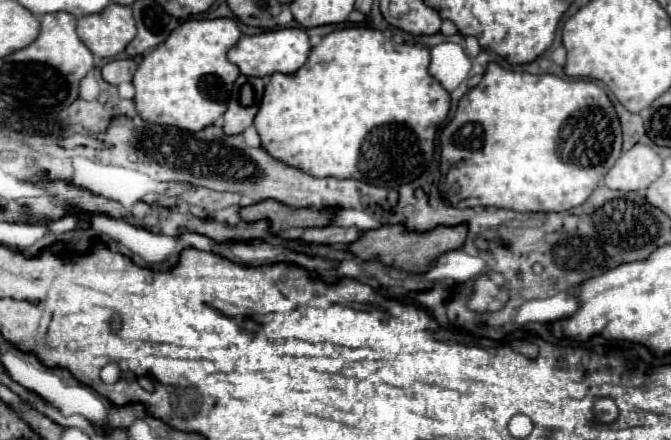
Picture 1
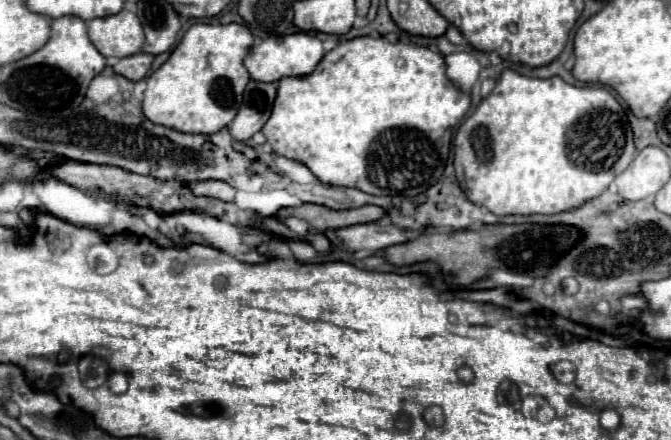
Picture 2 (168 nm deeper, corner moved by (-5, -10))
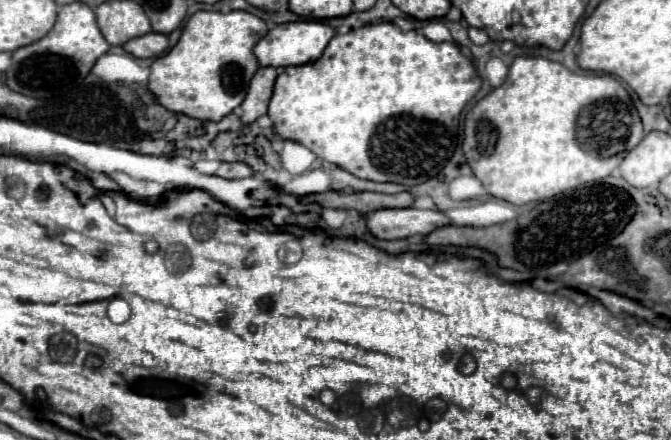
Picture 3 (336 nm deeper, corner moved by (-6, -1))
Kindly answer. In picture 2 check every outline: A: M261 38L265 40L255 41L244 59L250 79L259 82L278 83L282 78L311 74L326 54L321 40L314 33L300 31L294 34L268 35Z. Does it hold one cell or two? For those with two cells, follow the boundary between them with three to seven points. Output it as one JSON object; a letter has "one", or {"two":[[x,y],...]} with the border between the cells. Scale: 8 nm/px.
{"A":"one"}

